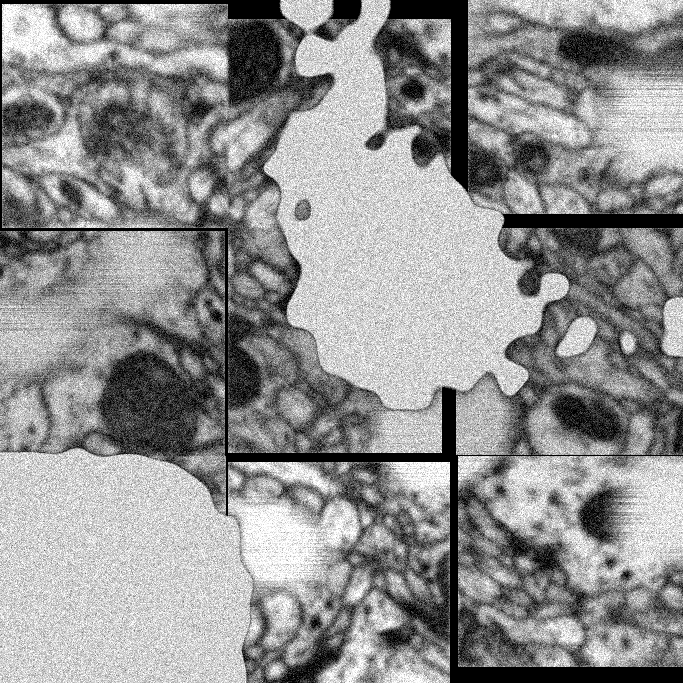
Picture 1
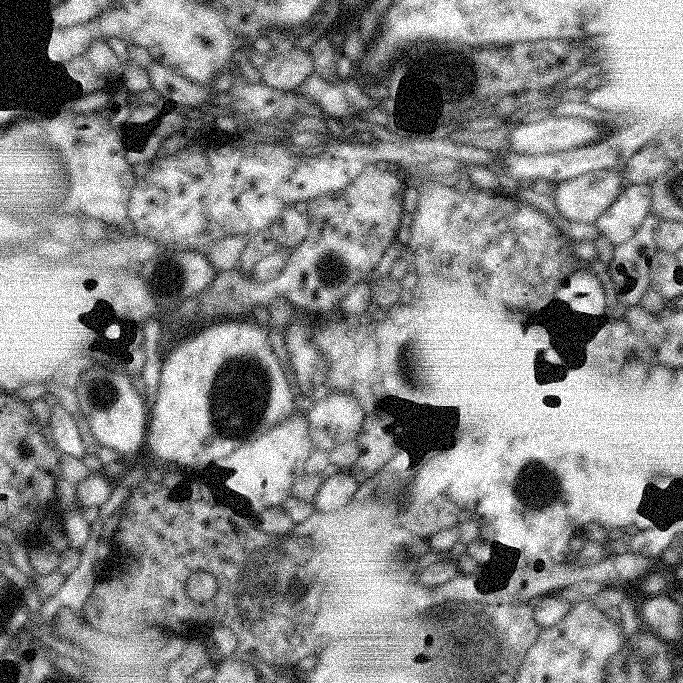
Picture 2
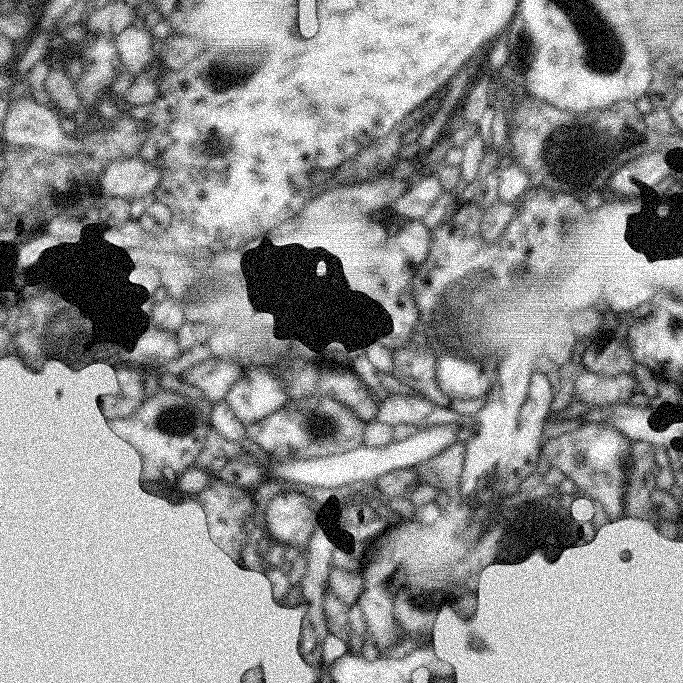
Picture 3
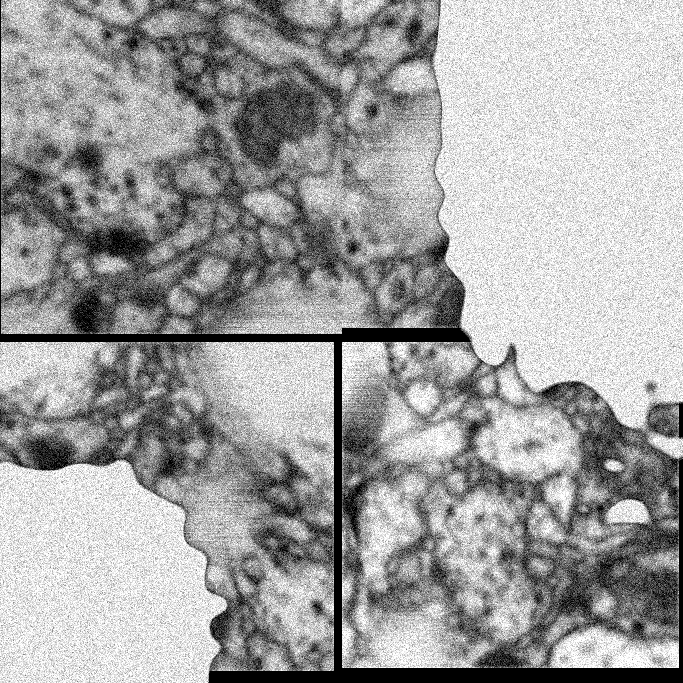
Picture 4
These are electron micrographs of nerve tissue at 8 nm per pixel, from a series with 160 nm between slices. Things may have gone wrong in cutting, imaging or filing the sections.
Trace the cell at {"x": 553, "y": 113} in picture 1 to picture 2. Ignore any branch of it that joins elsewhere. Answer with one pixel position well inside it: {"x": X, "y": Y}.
{"x": 557, "y": 134}

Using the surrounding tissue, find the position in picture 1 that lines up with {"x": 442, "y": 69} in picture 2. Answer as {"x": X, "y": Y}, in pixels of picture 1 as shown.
{"x": 230, "y": 67}

